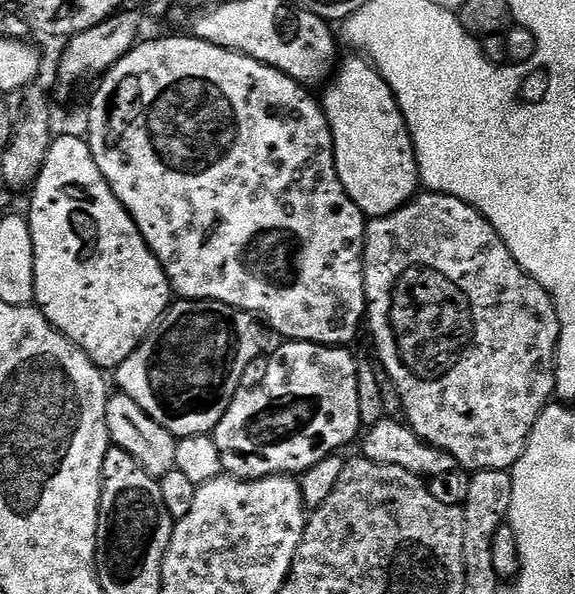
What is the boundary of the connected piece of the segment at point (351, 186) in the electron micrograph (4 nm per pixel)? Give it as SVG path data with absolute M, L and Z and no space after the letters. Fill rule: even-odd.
M353 56L357 57L349 57L345 62L340 62L332 78L333 86L326 91L325 101L323 100L325 117L329 120L329 130L333 136L337 174L347 195L359 206L366 218L390 217L392 213L399 211L399 207L412 201L419 192L417 156L413 150L409 128L391 87L364 56Z

